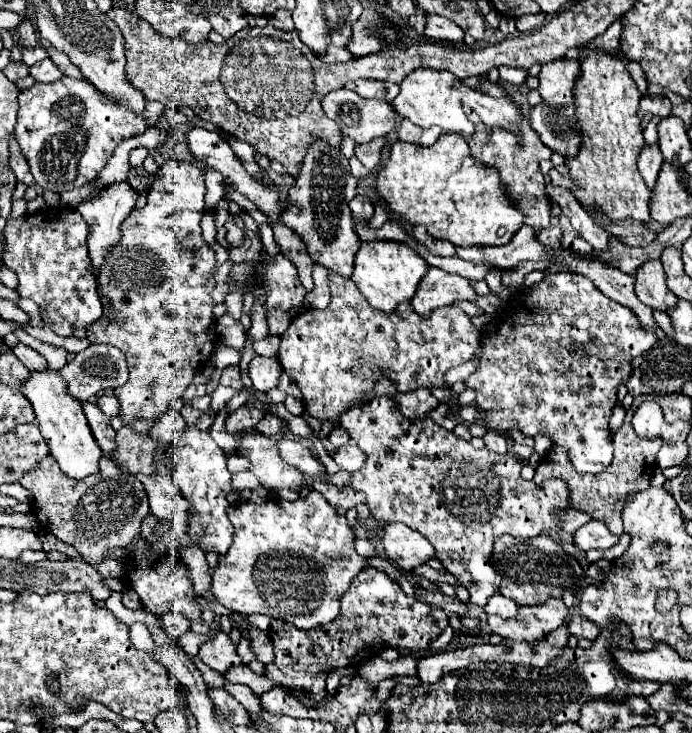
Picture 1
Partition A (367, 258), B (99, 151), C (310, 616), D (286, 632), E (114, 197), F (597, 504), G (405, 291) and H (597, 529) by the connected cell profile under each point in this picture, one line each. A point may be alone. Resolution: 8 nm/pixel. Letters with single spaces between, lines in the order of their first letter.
A G
B
C
D
E
F
H

